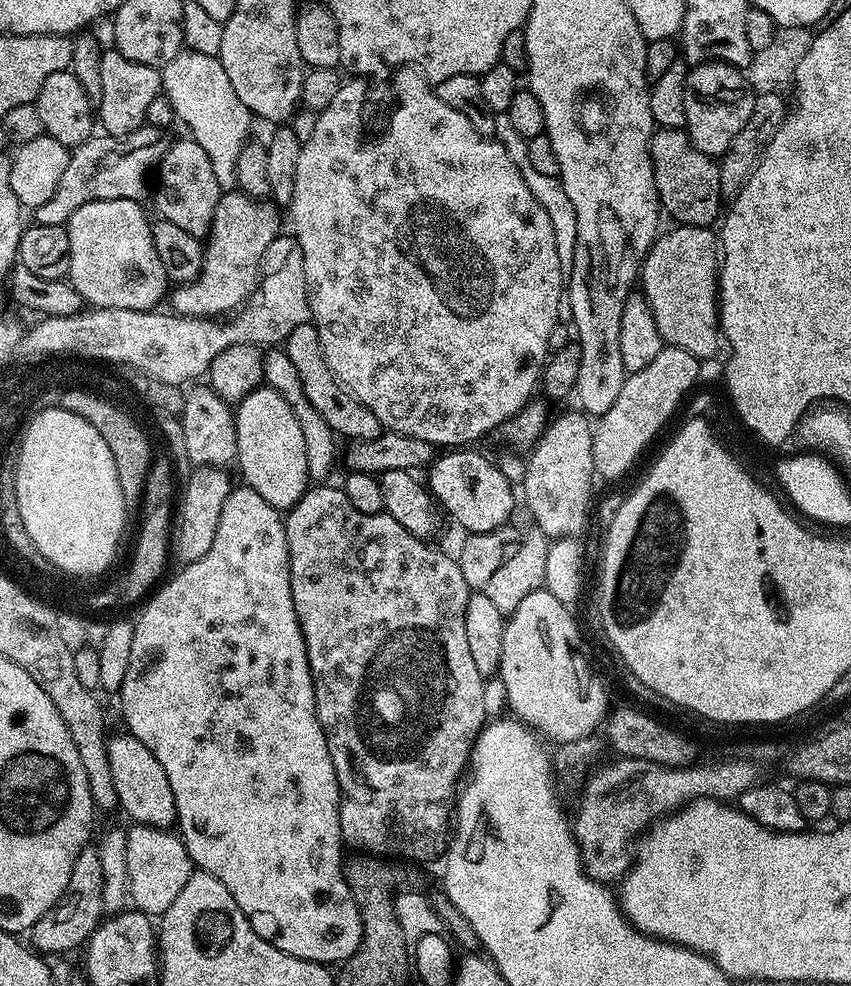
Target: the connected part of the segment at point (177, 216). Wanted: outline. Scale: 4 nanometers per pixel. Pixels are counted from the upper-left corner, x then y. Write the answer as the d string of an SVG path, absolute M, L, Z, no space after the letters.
M191 138L169 143L165 147L164 157L160 159L154 180L156 208L160 211L157 213L189 234L207 237L214 218L214 206L218 206L222 189L218 186L218 178L214 178L214 170L210 158L206 158L206 150L202 150L202 146L198 146L198 142Z

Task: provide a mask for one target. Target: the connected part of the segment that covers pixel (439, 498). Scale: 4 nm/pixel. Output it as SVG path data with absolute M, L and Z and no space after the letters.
M448 450L437 455L426 469L426 487L441 509L444 508L461 524L465 533L489 532L513 519L512 507L518 504L518 496L512 493L514 484L500 473L497 465L480 452L472 450Z

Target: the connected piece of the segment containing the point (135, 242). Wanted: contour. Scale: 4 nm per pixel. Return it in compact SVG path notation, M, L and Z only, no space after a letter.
M99 200L98 202L86 202L86 206L78 206L78 210L74 210L74 214L67 222L67 230L70 234L70 270L67 279L74 286L74 290L78 290L78 294L84 299L85 305L92 308L113 308L114 310L146 310L153 311L157 307L156 304L160 299L167 297L170 292L170 281L166 274L162 261L158 259L158 250L154 250L154 242L152 241L152 225L150 216L140 209L141 205L135 200Z

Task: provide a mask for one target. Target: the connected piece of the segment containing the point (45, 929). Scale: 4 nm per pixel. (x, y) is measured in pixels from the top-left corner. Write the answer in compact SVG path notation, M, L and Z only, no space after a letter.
M85 846L74 862L74 870L70 870L70 882L66 886L64 897L50 906L50 910L46 910L46 914L42 914L42 918L38 918L38 922L30 930L31 947L40 954L69 954L76 947L79 949L87 945L93 930L100 925L102 919L102 886L102 863L97 849Z

